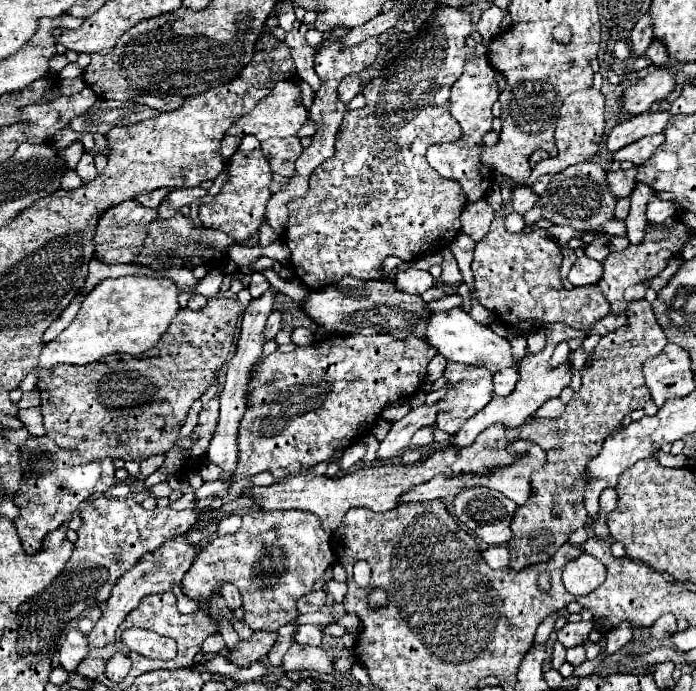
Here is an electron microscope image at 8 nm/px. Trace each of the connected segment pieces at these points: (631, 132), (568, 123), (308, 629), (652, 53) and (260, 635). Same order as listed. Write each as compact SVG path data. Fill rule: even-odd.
M646 111L642 115L630 117L626 123L620 123L614 127L614 131L606 139L606 149L610 153L646 137L646 135L656 135L662 133L668 127L670 121L670 111Z
M584 91L584 93L572 93L564 105L560 107L560 115L558 115L558 127L554 133L556 139L556 147L558 154L556 157L546 159L544 163L536 165L532 169L532 175L526 183L526 187L530 187L540 175L556 175L560 171L564 171L570 165L588 161L592 155L596 155L596 151L600 149L600 145L604 143L604 125L606 125L606 117L604 117L604 103L606 97L600 91Z
M300 625L298 631L294 633L294 643L320 647L322 637L324 637L324 635L322 635L322 631L320 631L320 625Z
M654 41L648 51L646 51L646 57L652 61L652 65L656 67L662 67L668 63L668 51L666 51L666 45L662 41Z
M256 631L250 639L240 641L236 645L234 651L228 651L228 659L238 665L238 667L248 667L254 661L260 661L268 655L268 651L272 649L272 645L276 643L276 633L264 633L264 631Z

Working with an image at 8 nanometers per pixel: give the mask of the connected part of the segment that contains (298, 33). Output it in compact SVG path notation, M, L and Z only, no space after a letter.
M294 21L294 29L290 33L286 33L286 43L292 51L292 59L294 59L294 65L296 65L296 73L302 81L310 83L312 89L320 87L320 79L314 71L314 47L310 47L304 39L308 31L308 25L304 25L302 21Z

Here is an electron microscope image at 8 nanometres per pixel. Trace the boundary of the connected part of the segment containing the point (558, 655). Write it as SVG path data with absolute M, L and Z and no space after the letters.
M556 641L554 649L552 649L552 667L560 669L564 661L566 661L566 647L560 641Z

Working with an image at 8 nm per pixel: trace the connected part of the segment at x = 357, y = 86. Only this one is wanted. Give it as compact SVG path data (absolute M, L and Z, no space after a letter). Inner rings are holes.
M348 75L348 79L344 79L344 83L340 83L340 87L338 87L338 95L344 105L350 103L360 91L362 91L360 75Z

